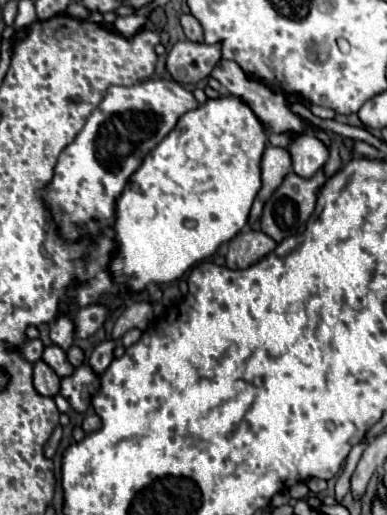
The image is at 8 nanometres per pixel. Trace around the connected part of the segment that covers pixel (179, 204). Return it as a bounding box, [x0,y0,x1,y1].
[111,96,267,290]

